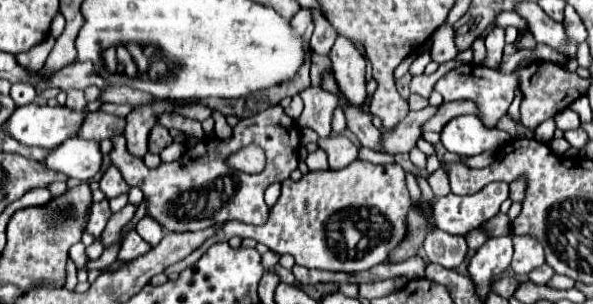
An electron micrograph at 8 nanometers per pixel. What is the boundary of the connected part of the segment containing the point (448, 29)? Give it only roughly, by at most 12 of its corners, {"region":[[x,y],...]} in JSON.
{"region":[[441,24],[431,36],[431,56],[437,64],[459,54],[453,26]]}

